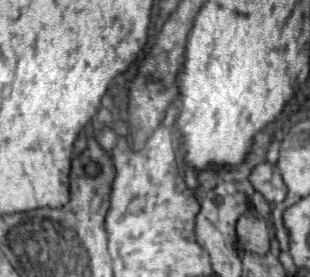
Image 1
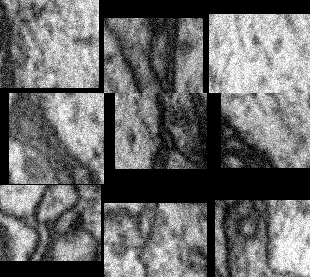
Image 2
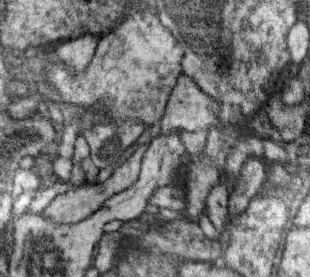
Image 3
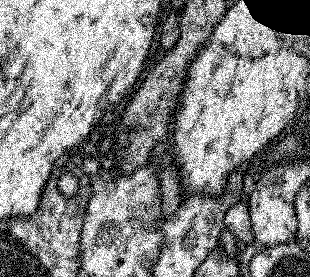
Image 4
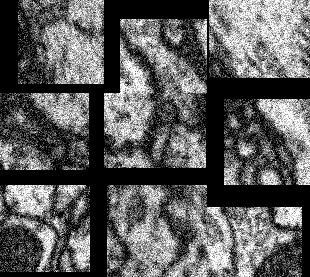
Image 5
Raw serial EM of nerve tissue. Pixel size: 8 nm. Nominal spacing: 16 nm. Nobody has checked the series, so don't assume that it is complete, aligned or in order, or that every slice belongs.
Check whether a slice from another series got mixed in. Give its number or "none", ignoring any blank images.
3

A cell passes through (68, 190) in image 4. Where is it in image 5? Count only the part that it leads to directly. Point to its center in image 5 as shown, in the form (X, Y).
(270, 180)

